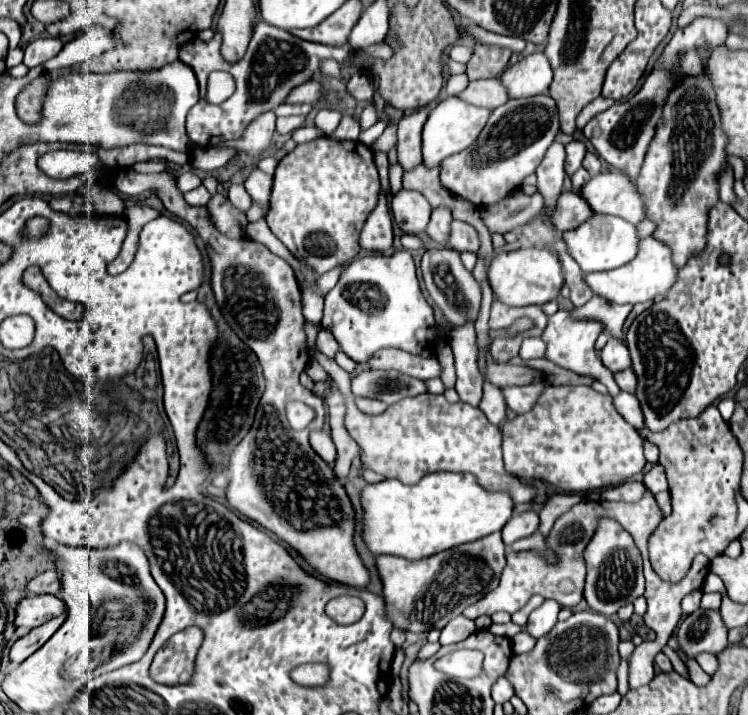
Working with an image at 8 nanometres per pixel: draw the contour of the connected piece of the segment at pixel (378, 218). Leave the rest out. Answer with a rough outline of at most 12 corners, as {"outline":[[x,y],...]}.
{"outline":[[385,195],[361,231],[367,253],[393,247],[393,223]]}

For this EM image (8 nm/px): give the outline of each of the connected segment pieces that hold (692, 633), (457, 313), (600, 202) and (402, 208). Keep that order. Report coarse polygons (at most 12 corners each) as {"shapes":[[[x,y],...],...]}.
{"shapes":[[[697,609],[677,629],[689,657],[727,647],[719,611]],[[427,249],[429,297],[453,327],[477,321],[481,287],[459,251]],[[619,171],[591,177],[577,191],[595,213],[637,225],[641,195]],[[401,189],[391,213],[405,233],[427,229],[431,205],[419,191]]]}

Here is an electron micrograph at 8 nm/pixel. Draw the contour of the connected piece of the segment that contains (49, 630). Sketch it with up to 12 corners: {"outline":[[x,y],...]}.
{"outline":[[65,613],[35,627],[11,647],[23,663],[63,625]]}

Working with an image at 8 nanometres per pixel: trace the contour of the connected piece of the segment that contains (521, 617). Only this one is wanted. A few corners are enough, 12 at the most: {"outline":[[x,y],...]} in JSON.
{"outline":[[531,597],[525,607],[511,615],[513,623],[525,625],[529,613],[543,603]]}

